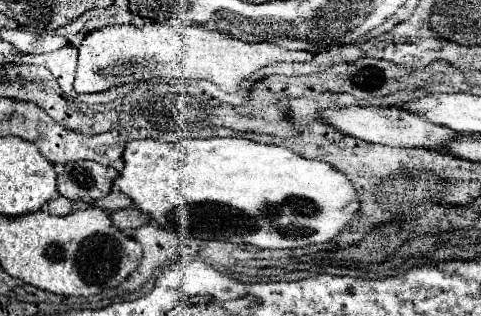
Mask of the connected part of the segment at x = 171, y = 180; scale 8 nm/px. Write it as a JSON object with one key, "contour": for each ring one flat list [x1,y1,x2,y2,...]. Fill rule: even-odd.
{"contour":[[242,137,182,139,174,143,130,141,124,151,124,169,114,185,164,229,184,229,184,233,198,239,248,243,258,249,296,249,334,241,360,211,354,183,330,163,306,159,282,145,254,143]]}

